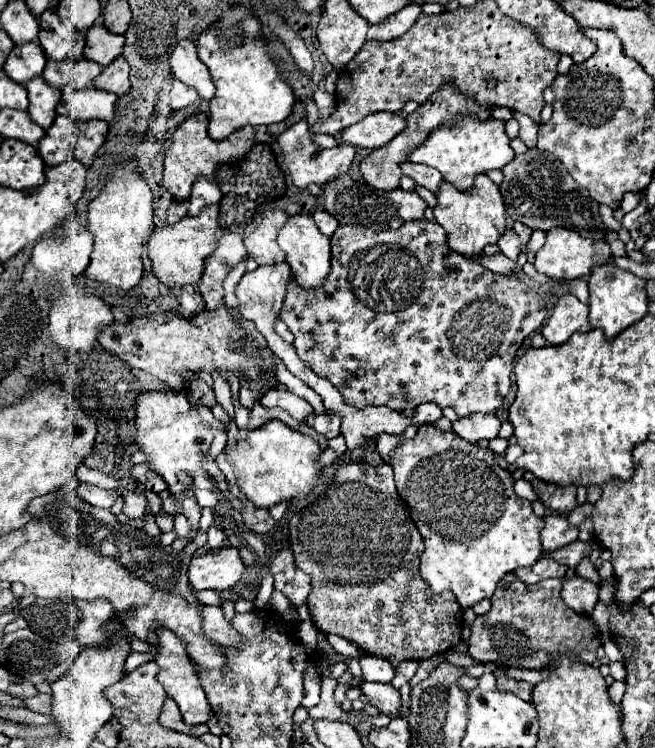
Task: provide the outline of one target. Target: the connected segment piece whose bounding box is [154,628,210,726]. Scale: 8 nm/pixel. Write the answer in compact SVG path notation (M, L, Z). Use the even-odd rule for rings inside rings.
M158 628L156 636L158 636L158 654L156 654L154 662L160 666L160 672L156 676L158 682L164 686L166 694L178 704L186 724L190 724L190 726L192 724L206 724L206 720L210 716L210 704L208 704L206 694L200 686L200 680L198 680L198 674L190 662L190 656L184 648L184 642L178 640L178 636L174 632L168 632L166 628Z

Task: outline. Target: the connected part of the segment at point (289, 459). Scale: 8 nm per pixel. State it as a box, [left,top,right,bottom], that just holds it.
[226,420,320,508]

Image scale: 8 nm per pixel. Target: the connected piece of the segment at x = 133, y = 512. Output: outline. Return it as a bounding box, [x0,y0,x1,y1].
[124,492,146,518]

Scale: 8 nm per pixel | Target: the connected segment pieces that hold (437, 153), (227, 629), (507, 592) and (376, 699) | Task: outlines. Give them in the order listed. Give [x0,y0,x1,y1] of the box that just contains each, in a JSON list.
[[408,116,514,192],[202,606,240,646],[468,572,600,670],[360,682,400,716]]

